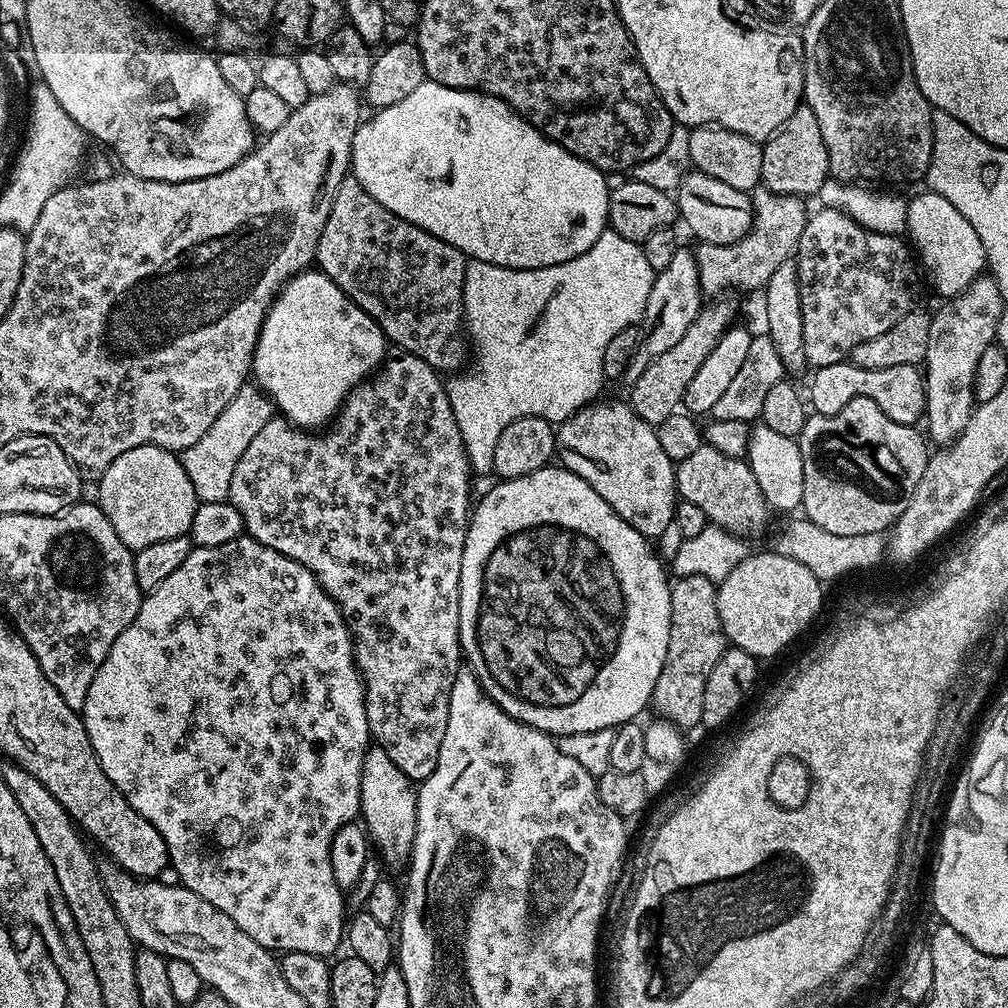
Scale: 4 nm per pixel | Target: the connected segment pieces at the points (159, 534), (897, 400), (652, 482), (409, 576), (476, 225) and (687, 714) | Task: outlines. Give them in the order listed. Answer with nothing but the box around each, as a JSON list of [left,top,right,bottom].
[[99,444,198,553],[806,362,925,426],[555,402,678,538],[228,355,472,782],[351,78,609,270],[650,576,726,730]]

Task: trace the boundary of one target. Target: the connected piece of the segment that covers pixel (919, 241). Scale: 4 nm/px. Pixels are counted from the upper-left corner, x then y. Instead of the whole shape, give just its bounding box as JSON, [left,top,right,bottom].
[907,191,985,298]

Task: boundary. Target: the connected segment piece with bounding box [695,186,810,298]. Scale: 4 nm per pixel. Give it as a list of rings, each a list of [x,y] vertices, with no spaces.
[[[757,186],[752,189],[752,231],[744,235],[741,240],[733,244],[705,244],[701,243],[695,249],[696,265],[700,275],[700,291],[705,297],[716,298],[727,288],[756,288],[763,289],[766,282],[770,282],[770,274],[782,266],[782,262],[793,259],[798,242],[802,238],[802,230],[806,226],[810,215],[805,201],[798,196],[778,196],[770,189]]]

